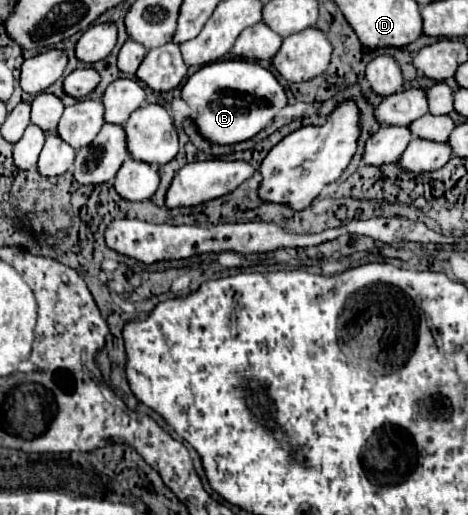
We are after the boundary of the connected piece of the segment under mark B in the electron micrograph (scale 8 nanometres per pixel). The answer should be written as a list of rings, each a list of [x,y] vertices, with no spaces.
[[[220,60],[202,66],[182,86],[182,100],[194,110],[200,134],[218,144],[236,144],[256,136],[288,102],[276,76],[252,60]]]

